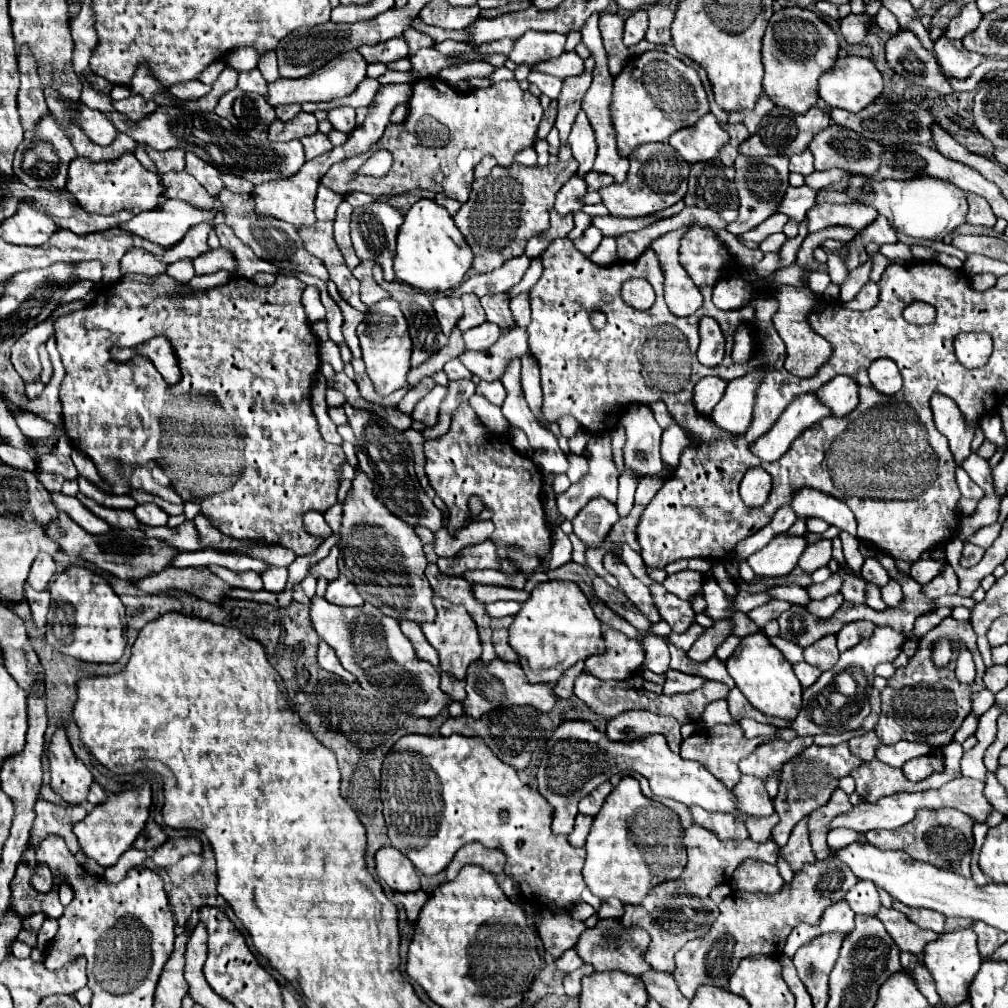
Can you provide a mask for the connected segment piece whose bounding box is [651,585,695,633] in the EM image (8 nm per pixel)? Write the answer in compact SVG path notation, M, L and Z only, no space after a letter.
M651 585L651 597L653 597L653 605L657 607L661 619L669 623L671 631L685 633L695 623L693 607L687 609L689 603L685 603L677 595L671 595L665 588L657 588L657 585Z

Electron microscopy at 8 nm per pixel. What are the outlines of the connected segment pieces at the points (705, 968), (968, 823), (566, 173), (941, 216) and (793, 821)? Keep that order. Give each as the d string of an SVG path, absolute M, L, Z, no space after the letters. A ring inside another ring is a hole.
M827 859L805 865L795 875L793 883L789 887L783 887L783 891L775 895L737 893L737 898L729 903L727 909L721 911L717 921L711 925L709 933L705 937L689 941L675 955L677 969L673 975L679 991L687 999L691 999L701 985L715 985L725 989L727 979L733 975L741 959L751 955L781 957L789 933L799 923L819 925L821 913L835 901L841 901L855 883L857 879L855 875L851 875L845 863L839 863L839 859Z
M941 807L937 811L931 811L931 809L917 811L917 815L911 823L905 823L903 827L893 829L893 831L869 831L869 833L865 833L865 837L867 837L867 843L871 843L873 847L905 851L913 859L927 861L935 867L951 869L963 877L969 877L971 875L969 863L971 863L971 849L973 849L971 827L973 827L971 817L967 817L965 813L961 813L957 809Z
M575 159L553 161L545 167L527 167L513 163L511 167L493 167L485 179L475 179L471 185L469 199L461 205L455 215L455 225L463 233L475 259L473 269L487 273L501 267L505 261L525 253L529 237L549 229L549 209L555 203L557 191L577 173ZM517 185L523 195L523 205L517 209ZM519 219L519 225L517 225Z
M852 174L858 177L851 179L851 185L847 189L847 195L863 201L865 205L874 207L879 215L887 215L889 223L899 231L905 233L909 237L915 239L935 239L935 241L943 241L945 235L949 235L955 227L965 223L968 213L968 203L966 193L956 185L933 177L915 177L908 180L892 180L886 179L880 182L870 182L865 176L860 174Z
M847 743L835 745L835 747L817 747L811 745L807 747L801 755L797 755L795 759L791 759L781 773L781 781L779 781L779 795L775 797L773 805L775 811L779 815L779 823L773 827L773 841L783 847L793 831L793 827L799 823L799 819L811 815L811 811L815 811L817 807L823 807L831 793L837 789L837 781L839 777L849 775L855 767L859 767L861 761L855 759L855 755L849 751Z

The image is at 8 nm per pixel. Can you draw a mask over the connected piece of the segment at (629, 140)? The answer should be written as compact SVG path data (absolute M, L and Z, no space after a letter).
M649 51L639 57L631 57L615 77L611 123L617 135L619 155L623 157L629 157L631 151L643 143L667 143L669 135L693 125L705 113L709 113L709 103L697 71L669 53Z

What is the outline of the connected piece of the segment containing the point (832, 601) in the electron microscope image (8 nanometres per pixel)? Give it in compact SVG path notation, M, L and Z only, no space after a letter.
M835 595L835 597L827 597L823 601L811 601L807 605L807 609L813 613L813 615L819 615L819 619L829 619L843 603L843 595Z

